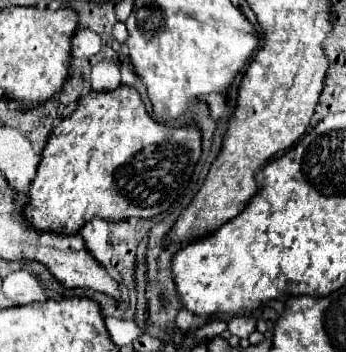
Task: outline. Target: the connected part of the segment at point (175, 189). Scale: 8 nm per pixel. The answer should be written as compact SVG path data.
M121 85L115 91L89 91L77 101L73 113L61 119L61 123L53 129L43 149L37 177L31 183L25 217L33 229L63 235L77 235L77 231L93 217L101 217L105 221L155 217L163 213L189 185L199 157L201 131L195 125L167 127L157 123L147 113L141 95L133 87Z

